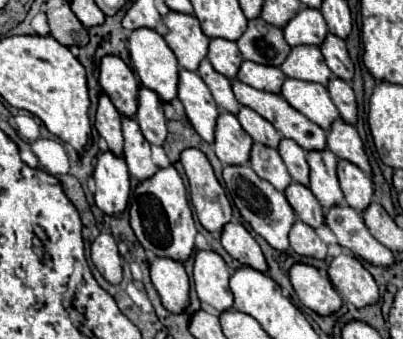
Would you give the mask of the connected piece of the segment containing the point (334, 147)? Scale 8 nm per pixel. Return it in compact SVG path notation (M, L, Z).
M336 119L330 129L328 129L328 137L326 137L326 145L328 149L340 157L340 159L346 159L346 161L352 161L354 165L358 165L364 173L370 175L370 165L368 165L368 157L362 149L362 141L360 141L360 135L358 131L342 121L342 119Z

